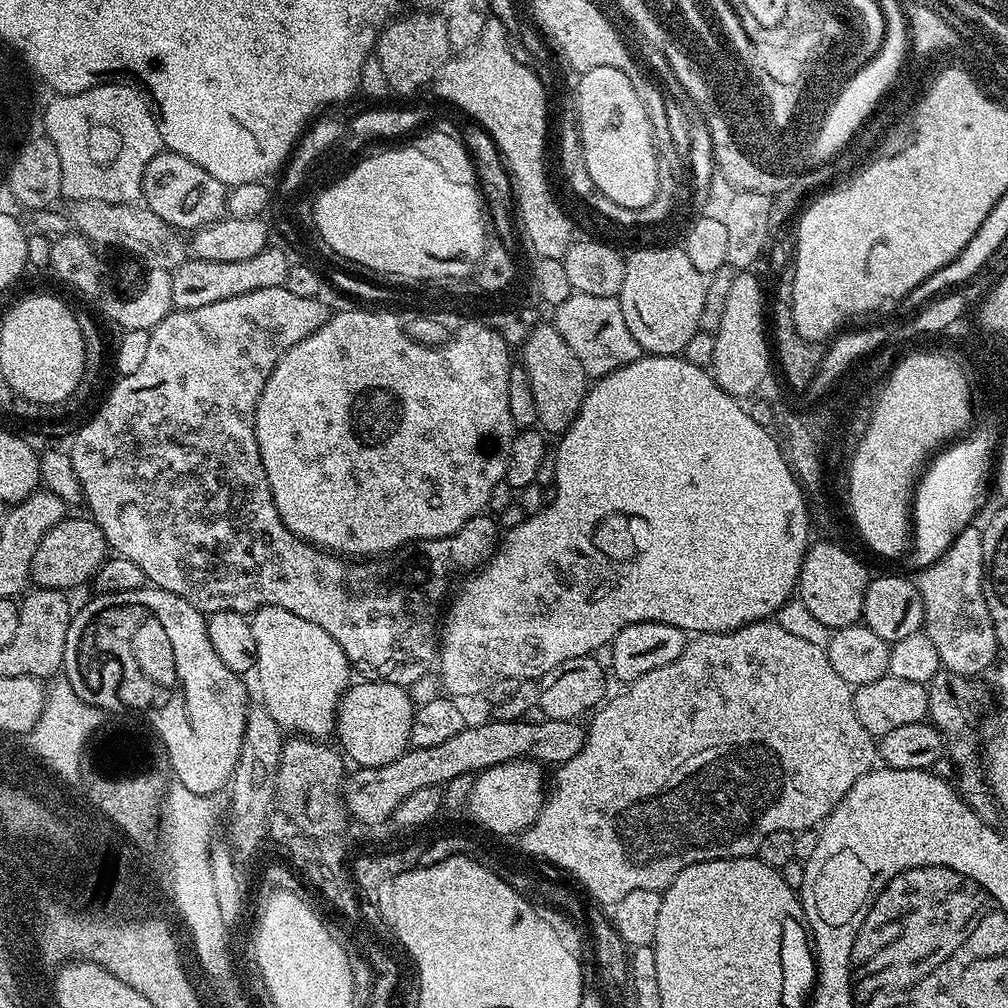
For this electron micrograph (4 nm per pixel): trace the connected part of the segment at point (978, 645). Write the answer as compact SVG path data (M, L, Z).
M976 526L962 529L947 545L944 553L933 559L915 581L924 607L923 632L934 642L941 665L959 676L979 677L983 668L997 663L998 645L994 622L984 597L983 531Z

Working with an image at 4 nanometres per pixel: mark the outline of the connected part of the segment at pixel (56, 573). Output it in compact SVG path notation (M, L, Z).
M59 520L50 531L42 538L38 550L32 559L33 585L42 588L59 588L69 590L75 584L84 584L93 579L100 571L101 564L109 555L110 549L106 538L95 520Z

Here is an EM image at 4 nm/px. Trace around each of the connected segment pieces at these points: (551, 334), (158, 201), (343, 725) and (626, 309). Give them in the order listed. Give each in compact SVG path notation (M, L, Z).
M538 323L529 330L528 337L519 345L519 363L530 382L530 390L534 394L534 406L539 427L545 433L563 434L574 418L580 413L584 394L590 387L590 377L585 372L582 362L574 358L574 350L566 346L566 338L558 334L555 323Z
M161 150L144 171L144 186L142 189L143 203L162 222L177 230L195 230L210 222L221 219L226 212L226 186L218 182L202 166L190 162L190 158L182 158L182 154Z
M385 680L360 683L364 684L353 683L340 697L334 736L340 739L339 747L349 761L353 760L353 765L361 768L386 766L409 751L414 711L412 698L409 689L399 684Z
M669 250L630 254L624 264L625 278L618 299L634 342L653 356L681 355L686 342L700 331L702 302L706 298L705 273L693 270L680 252Z

